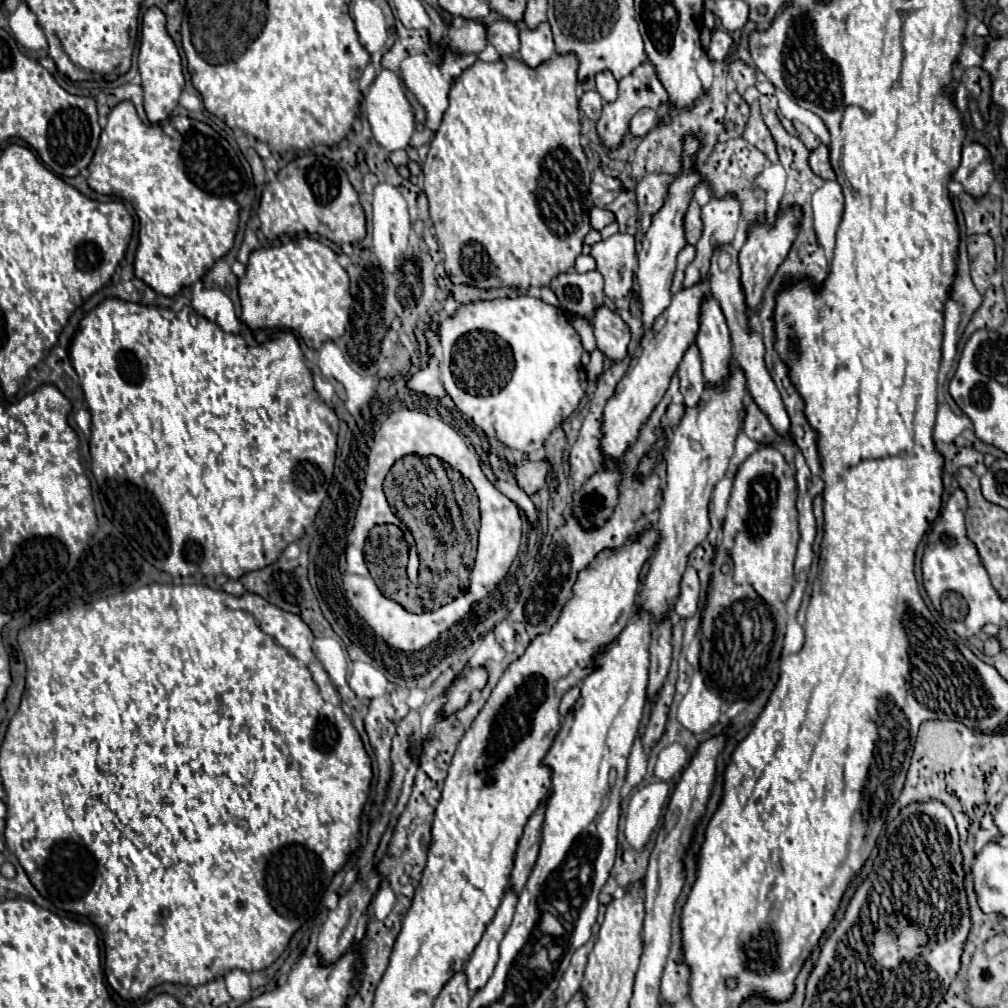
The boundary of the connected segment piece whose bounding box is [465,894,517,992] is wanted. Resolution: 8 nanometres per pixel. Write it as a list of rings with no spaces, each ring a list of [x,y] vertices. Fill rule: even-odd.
[[[505,894],[495,918],[485,928],[485,934],[471,954],[469,962],[465,964],[465,976],[467,976],[467,988],[469,992],[479,992],[489,976],[495,970],[495,962],[499,958],[499,940],[503,940],[503,934],[507,932],[507,926],[511,924],[513,912],[515,912],[517,894]]]

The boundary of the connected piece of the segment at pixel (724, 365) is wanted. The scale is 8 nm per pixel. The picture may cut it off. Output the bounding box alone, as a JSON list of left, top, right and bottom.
[697,294,731,384]

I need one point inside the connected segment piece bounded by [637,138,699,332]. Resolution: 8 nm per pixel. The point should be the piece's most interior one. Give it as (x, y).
(664, 239)

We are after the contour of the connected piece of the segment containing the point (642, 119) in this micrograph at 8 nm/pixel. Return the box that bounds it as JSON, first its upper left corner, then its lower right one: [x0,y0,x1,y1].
[629,108,657,136]

